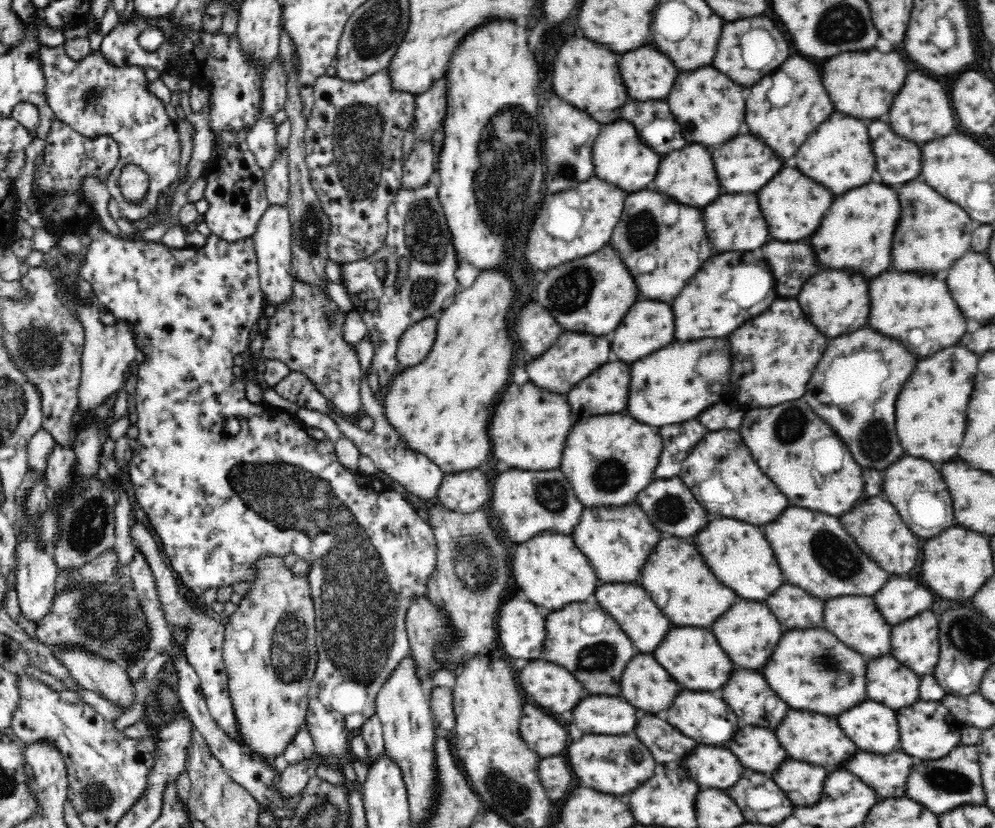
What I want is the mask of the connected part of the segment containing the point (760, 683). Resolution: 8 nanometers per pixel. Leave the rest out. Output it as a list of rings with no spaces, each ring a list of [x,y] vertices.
[[[734,672],[728,686],[722,688],[724,700],[732,706],[744,724],[776,728],[788,714],[790,706],[768,686],[758,672]]]

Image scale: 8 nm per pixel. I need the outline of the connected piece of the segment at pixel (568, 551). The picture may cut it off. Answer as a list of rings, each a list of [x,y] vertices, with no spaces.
[[[542,534],[520,544],[514,556],[514,578],[530,602],[550,610],[560,610],[570,602],[584,602],[598,588],[598,576],[590,560],[576,548],[572,538],[562,534]]]

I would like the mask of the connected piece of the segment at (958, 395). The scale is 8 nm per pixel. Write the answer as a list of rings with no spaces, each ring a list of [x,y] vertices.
[[[962,346],[944,348],[916,366],[896,404],[898,436],[910,456],[926,458],[932,462],[946,462],[960,452],[976,370],[978,356],[973,350]]]

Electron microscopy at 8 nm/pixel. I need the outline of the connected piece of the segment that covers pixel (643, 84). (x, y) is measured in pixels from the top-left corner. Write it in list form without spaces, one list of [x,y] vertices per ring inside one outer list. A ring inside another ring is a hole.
[[[654,43],[626,52],[620,62],[628,92],[632,98],[666,98],[680,70],[675,62]]]

